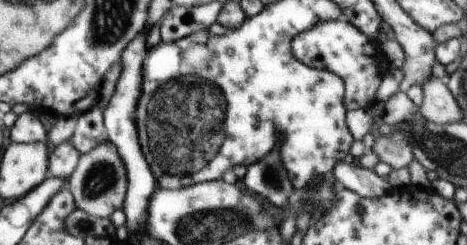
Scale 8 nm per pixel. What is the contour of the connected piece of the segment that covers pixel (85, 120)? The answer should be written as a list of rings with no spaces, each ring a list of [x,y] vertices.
[[[95,105],[92,109],[76,117],[77,127],[70,140],[73,142],[73,148],[77,148],[81,152],[81,155],[93,150],[99,144],[108,142],[103,111]]]

